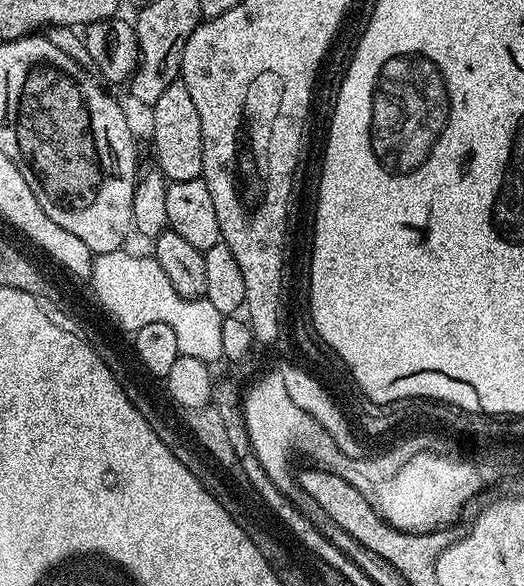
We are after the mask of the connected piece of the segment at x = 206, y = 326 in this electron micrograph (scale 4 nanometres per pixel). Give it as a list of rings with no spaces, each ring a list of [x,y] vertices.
[[[129,250],[107,252],[103,258],[92,261],[90,281],[99,289],[101,299],[121,322],[121,329],[150,322],[162,322],[174,330],[178,338],[180,355],[198,358],[209,366],[215,365],[223,357],[222,326],[224,317],[207,298],[187,300],[170,286],[170,278],[158,266],[151,255],[135,256]]]

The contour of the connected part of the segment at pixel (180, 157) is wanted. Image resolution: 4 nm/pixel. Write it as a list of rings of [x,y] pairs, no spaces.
[[[176,79],[166,86],[158,102],[150,105],[152,112],[152,144],[156,147],[155,167],[169,182],[198,180],[202,176],[202,122],[198,122],[198,110],[186,90],[184,81]]]

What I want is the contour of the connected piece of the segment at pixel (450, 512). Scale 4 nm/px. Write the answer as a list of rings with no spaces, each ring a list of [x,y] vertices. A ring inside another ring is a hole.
[[[420,450],[420,460],[413,460],[388,484],[376,484],[376,505],[372,507],[379,516],[403,532],[438,532],[452,526],[460,516],[460,511],[471,502],[480,488],[480,472],[464,460],[451,460],[448,456],[438,456],[435,451]]]

